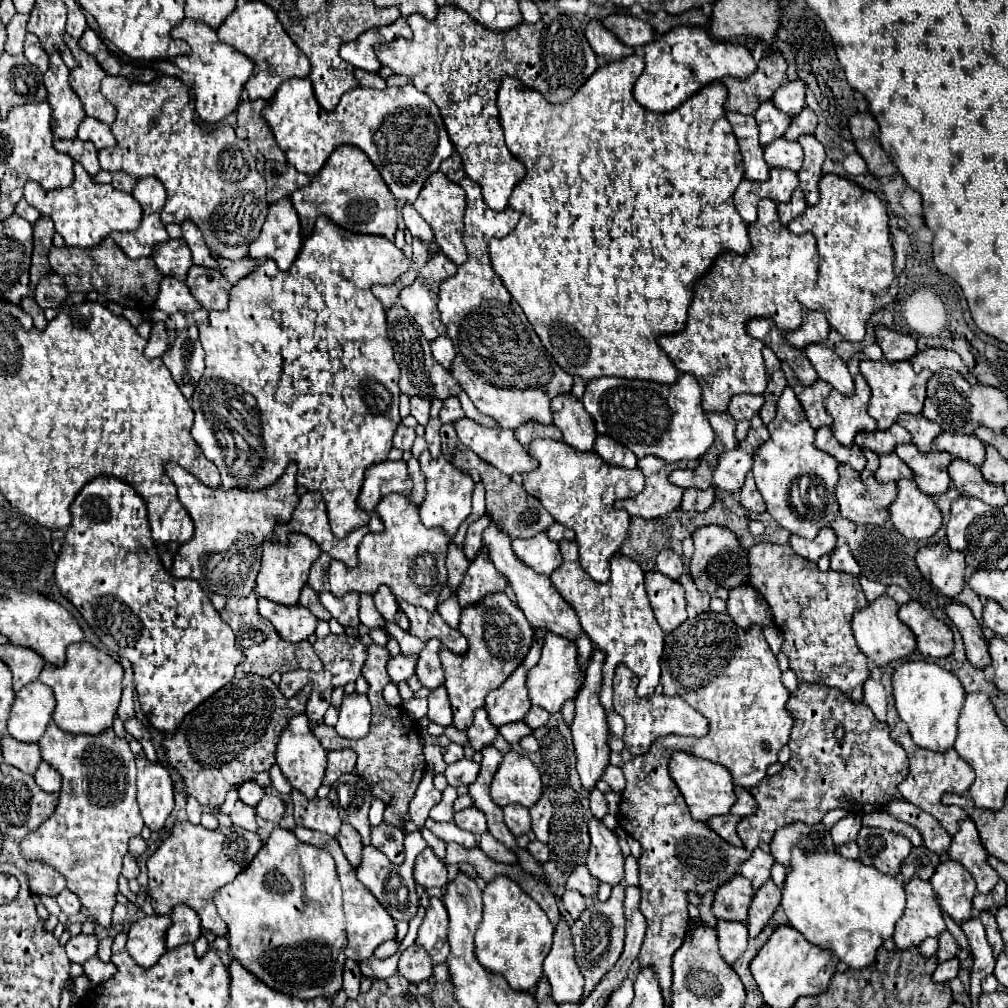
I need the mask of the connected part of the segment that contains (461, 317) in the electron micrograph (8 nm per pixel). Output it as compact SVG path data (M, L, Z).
M471 178L459 182L459 186L467 194L463 244L469 258L459 266L455 276L443 280L437 302L441 322L447 326L447 336L457 350L451 374L469 394L475 408L491 416L501 428L515 430L527 420L551 424L549 404L557 394L571 392L573 378L549 356L539 336L525 320L521 306L491 268L487 246L491 238L507 236L517 226L521 214L509 206L501 212L487 208L479 184Z

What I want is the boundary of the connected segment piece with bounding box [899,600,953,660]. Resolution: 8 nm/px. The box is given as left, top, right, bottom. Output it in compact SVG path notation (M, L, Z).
M911 600L899 608L899 620L915 634L917 650L929 658L939 660L953 652L953 634L947 624L937 620L919 602Z

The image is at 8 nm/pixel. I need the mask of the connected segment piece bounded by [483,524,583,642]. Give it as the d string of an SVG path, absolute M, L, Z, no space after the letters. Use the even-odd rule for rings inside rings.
M491 524L483 532L483 544L489 548L489 558L495 564L495 568L509 578L509 584L517 596L517 606L523 610L523 614L533 624L533 628L545 628L553 634L559 634L559 636L575 642L577 636L581 636L581 632L583 632L581 624L575 616L575 610L571 610L567 600L563 600L563 596L559 596L559 592L551 584L549 576L537 574L531 568L527 568L521 560L517 560L517 556L511 550L511 538L507 534L501 534L495 524Z

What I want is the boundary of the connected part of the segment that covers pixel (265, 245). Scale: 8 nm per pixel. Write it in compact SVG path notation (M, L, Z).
M289 198L271 204L269 216L261 228L259 238L249 246L251 258L271 258L281 270L287 270L301 250L299 216Z

